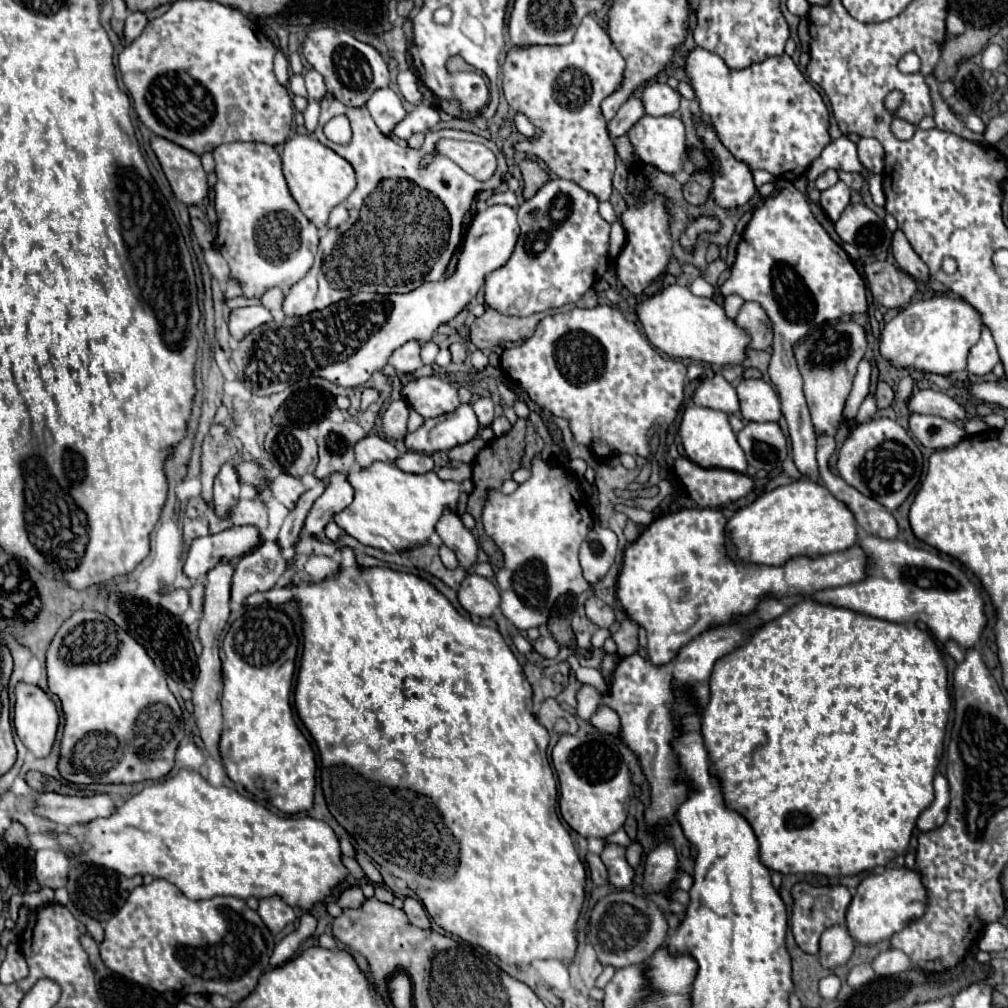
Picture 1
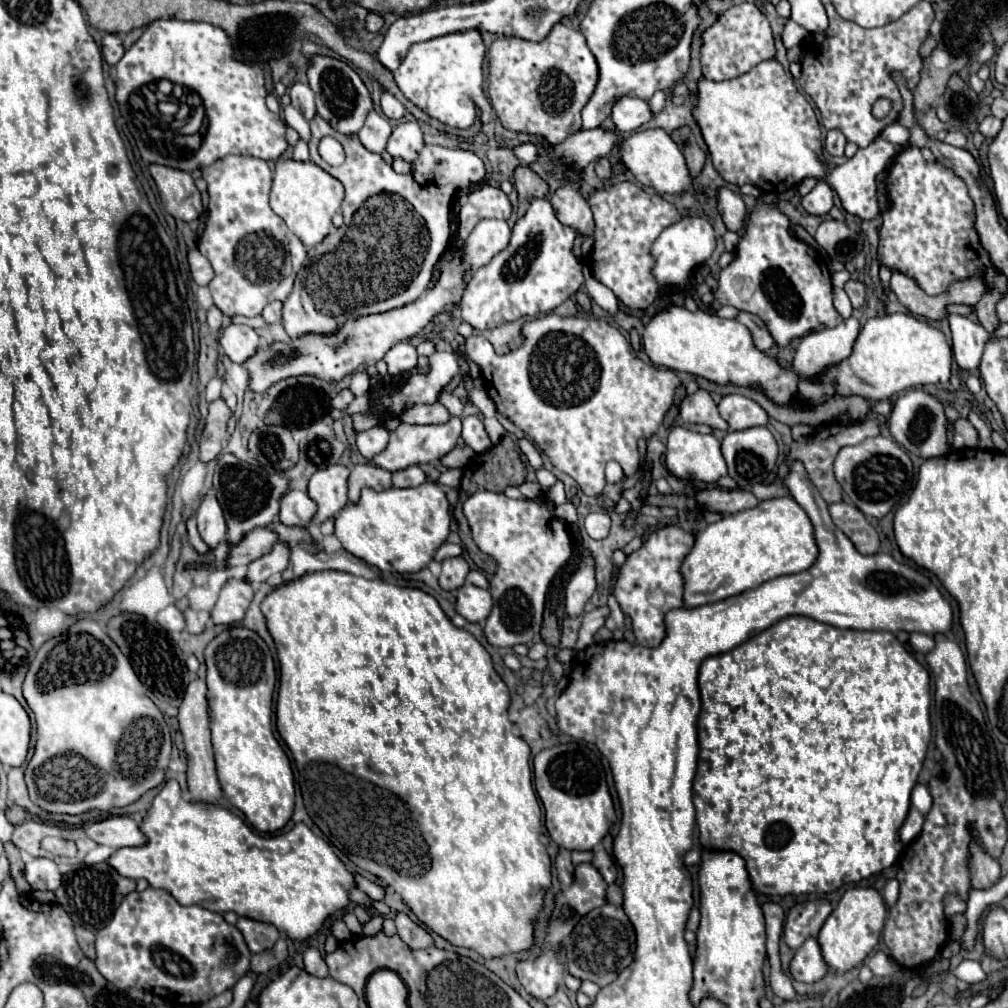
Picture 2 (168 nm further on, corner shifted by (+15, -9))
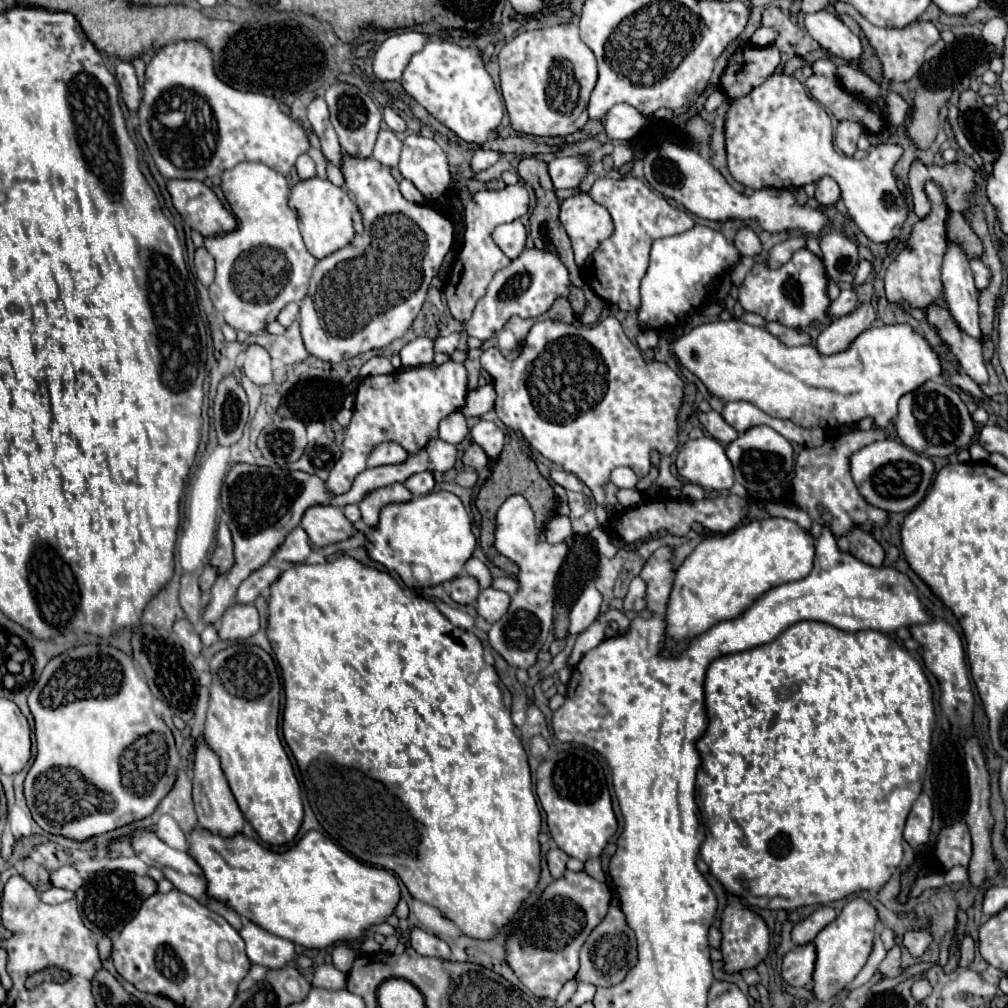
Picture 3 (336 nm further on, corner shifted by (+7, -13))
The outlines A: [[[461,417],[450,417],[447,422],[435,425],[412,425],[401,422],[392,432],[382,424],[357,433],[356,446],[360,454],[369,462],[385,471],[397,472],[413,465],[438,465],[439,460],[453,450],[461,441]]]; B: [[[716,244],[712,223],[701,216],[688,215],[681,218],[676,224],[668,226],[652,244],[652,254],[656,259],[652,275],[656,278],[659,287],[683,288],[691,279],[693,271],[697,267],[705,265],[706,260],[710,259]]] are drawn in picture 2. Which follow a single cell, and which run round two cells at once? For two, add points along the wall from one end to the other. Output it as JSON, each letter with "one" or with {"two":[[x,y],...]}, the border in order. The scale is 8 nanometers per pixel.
{"A":{"two":[[390,432],[387,444],[383,450],[369,461]]},"B":"one"}

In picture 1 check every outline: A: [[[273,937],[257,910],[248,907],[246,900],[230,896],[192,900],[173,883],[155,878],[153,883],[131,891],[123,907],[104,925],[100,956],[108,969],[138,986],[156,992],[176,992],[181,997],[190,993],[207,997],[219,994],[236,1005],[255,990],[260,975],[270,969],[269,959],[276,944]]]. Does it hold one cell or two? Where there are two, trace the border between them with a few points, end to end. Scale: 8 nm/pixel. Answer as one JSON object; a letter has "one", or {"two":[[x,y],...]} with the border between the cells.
{"A":"one"}

